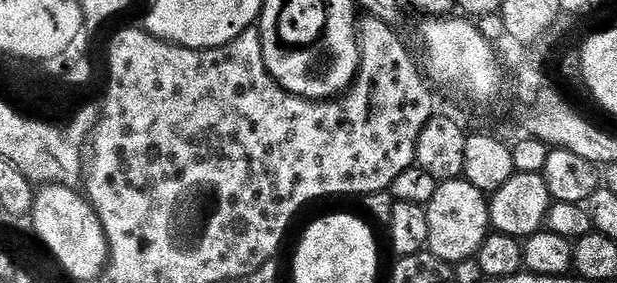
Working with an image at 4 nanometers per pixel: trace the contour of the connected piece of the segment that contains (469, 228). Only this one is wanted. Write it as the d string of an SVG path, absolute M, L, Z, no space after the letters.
M467 180L439 183L426 207L430 224L427 249L434 256L453 264L461 264L467 258L475 259L492 230L488 204L485 191L474 188L474 184Z

